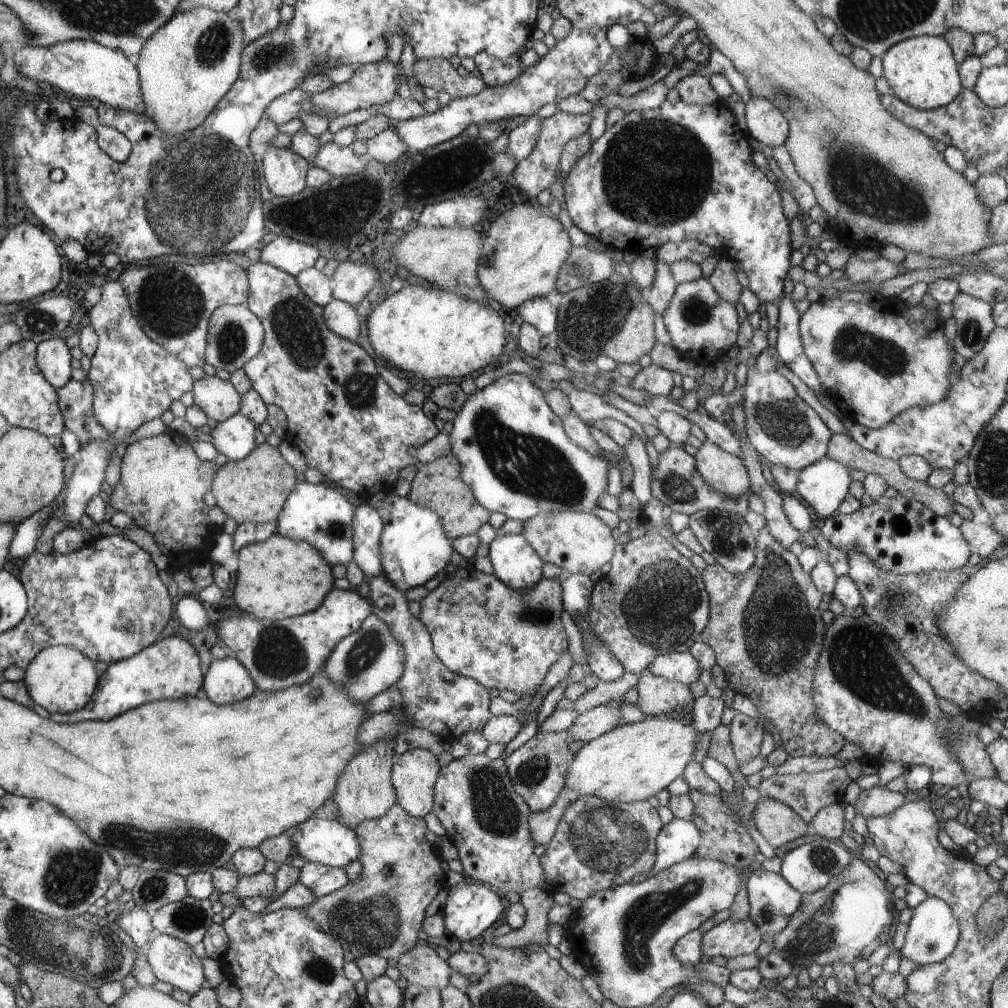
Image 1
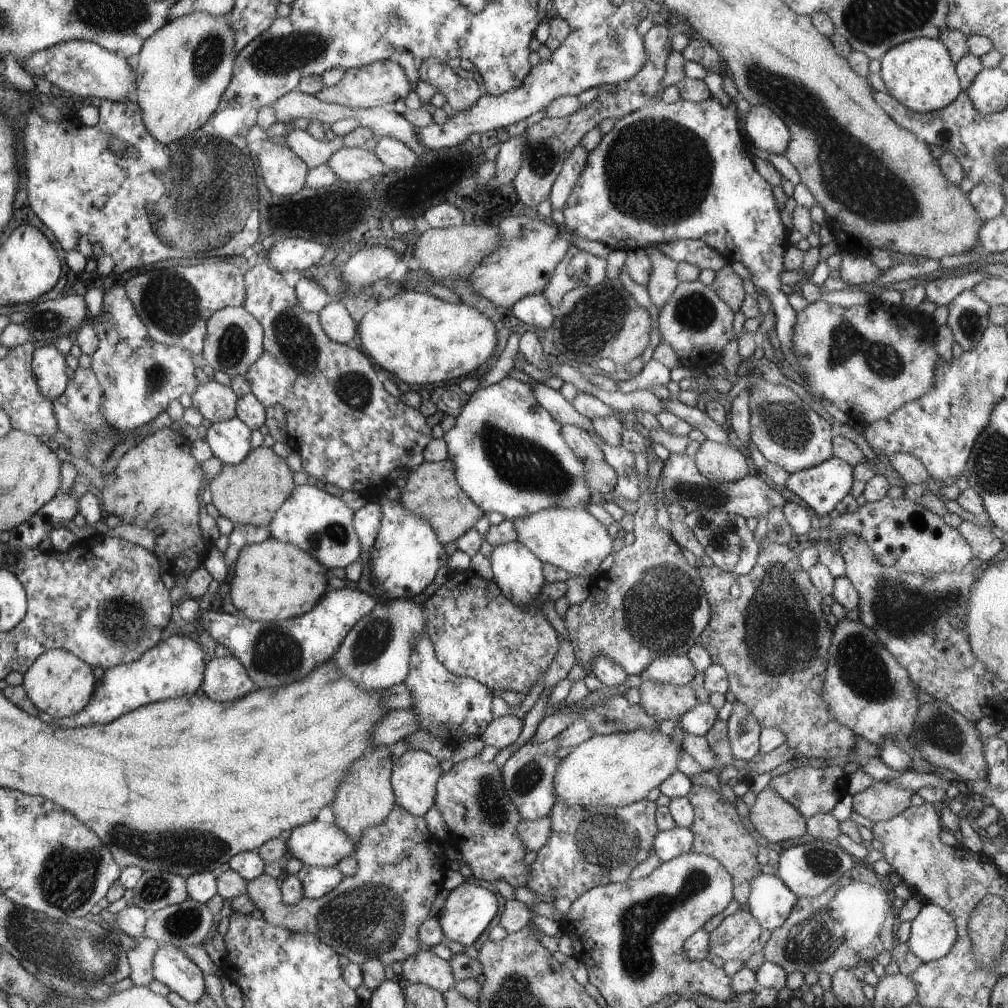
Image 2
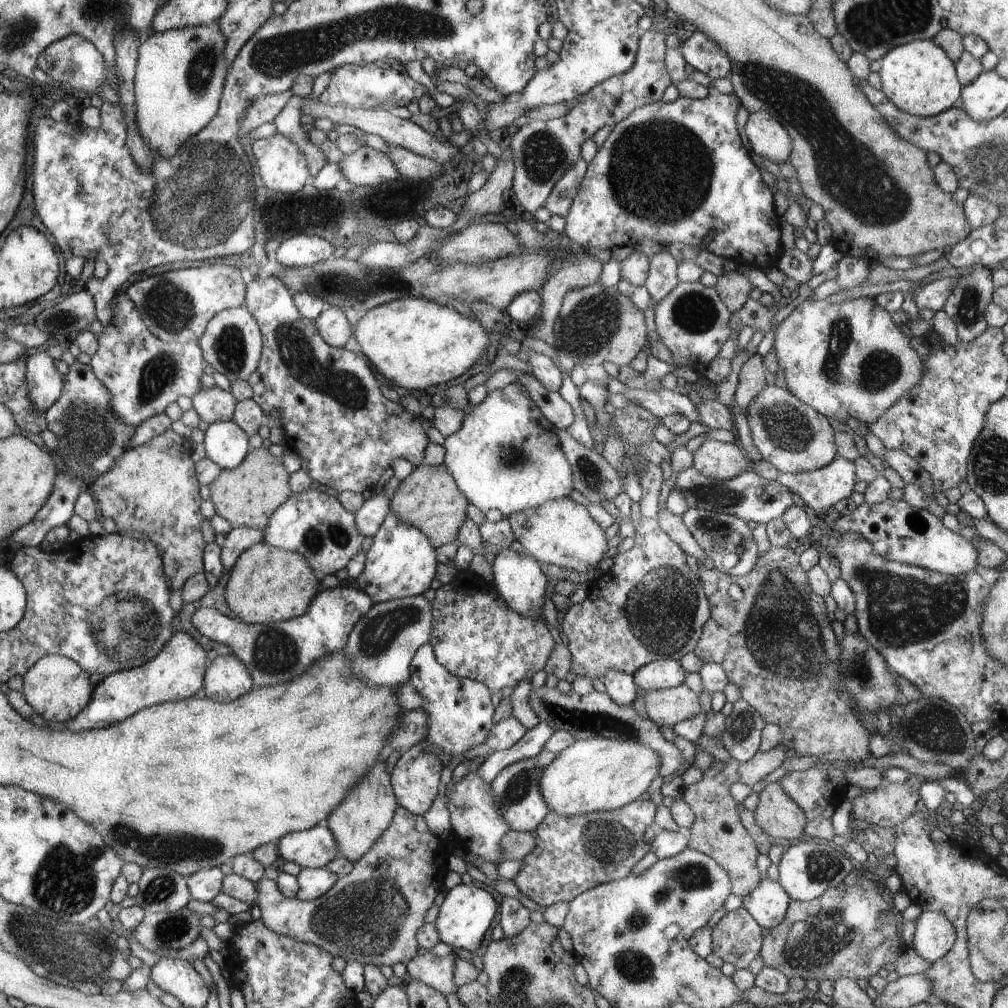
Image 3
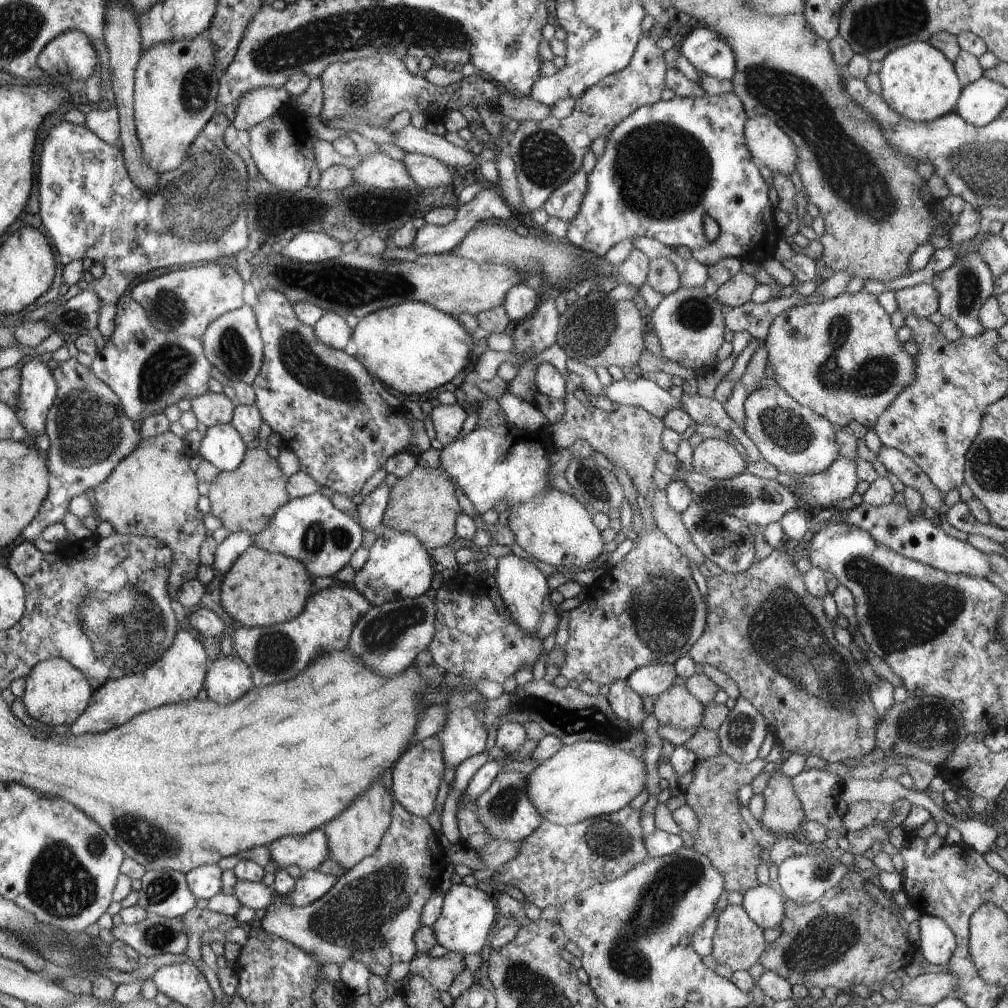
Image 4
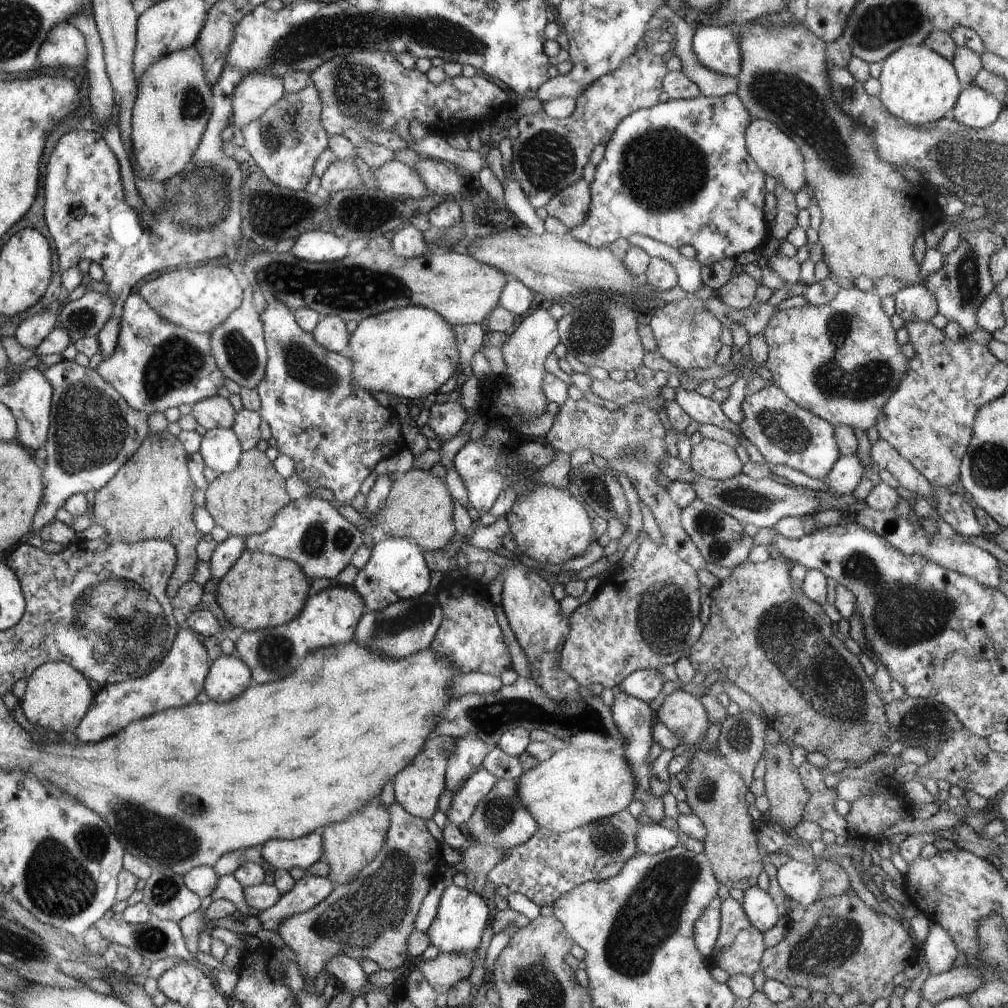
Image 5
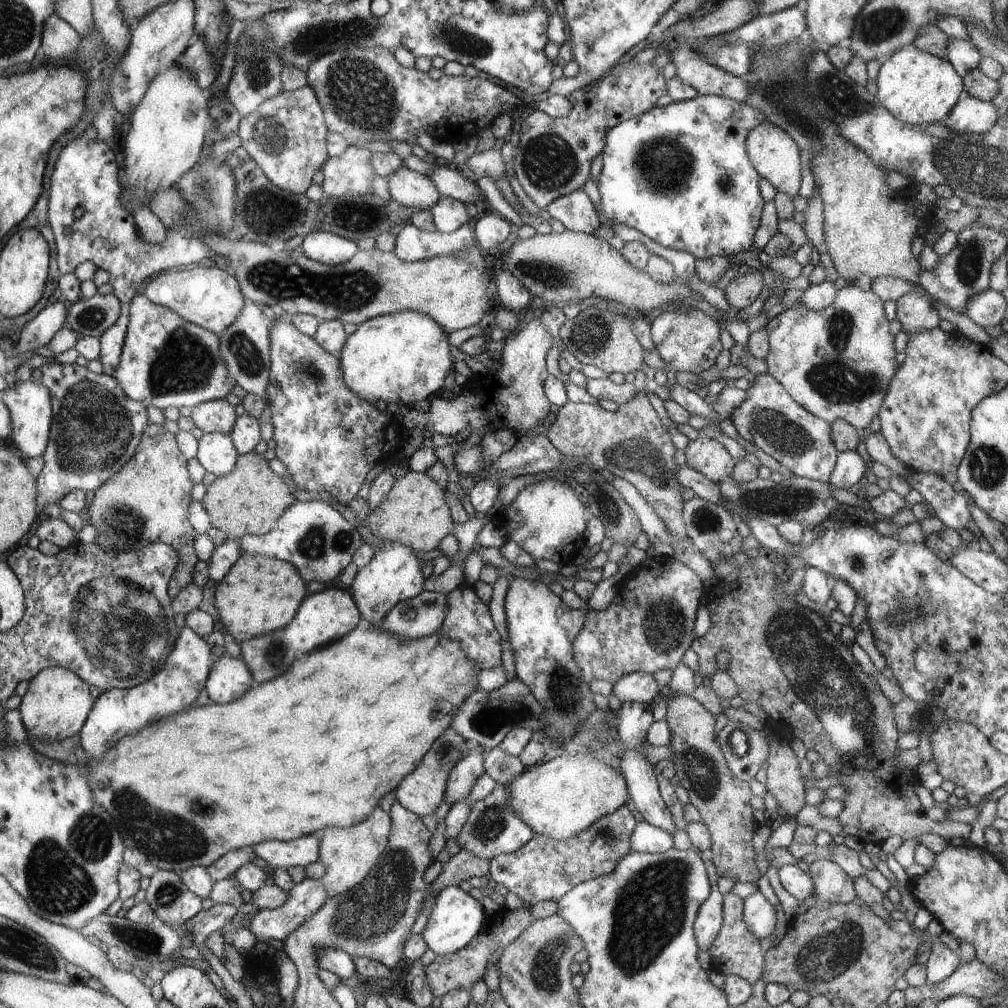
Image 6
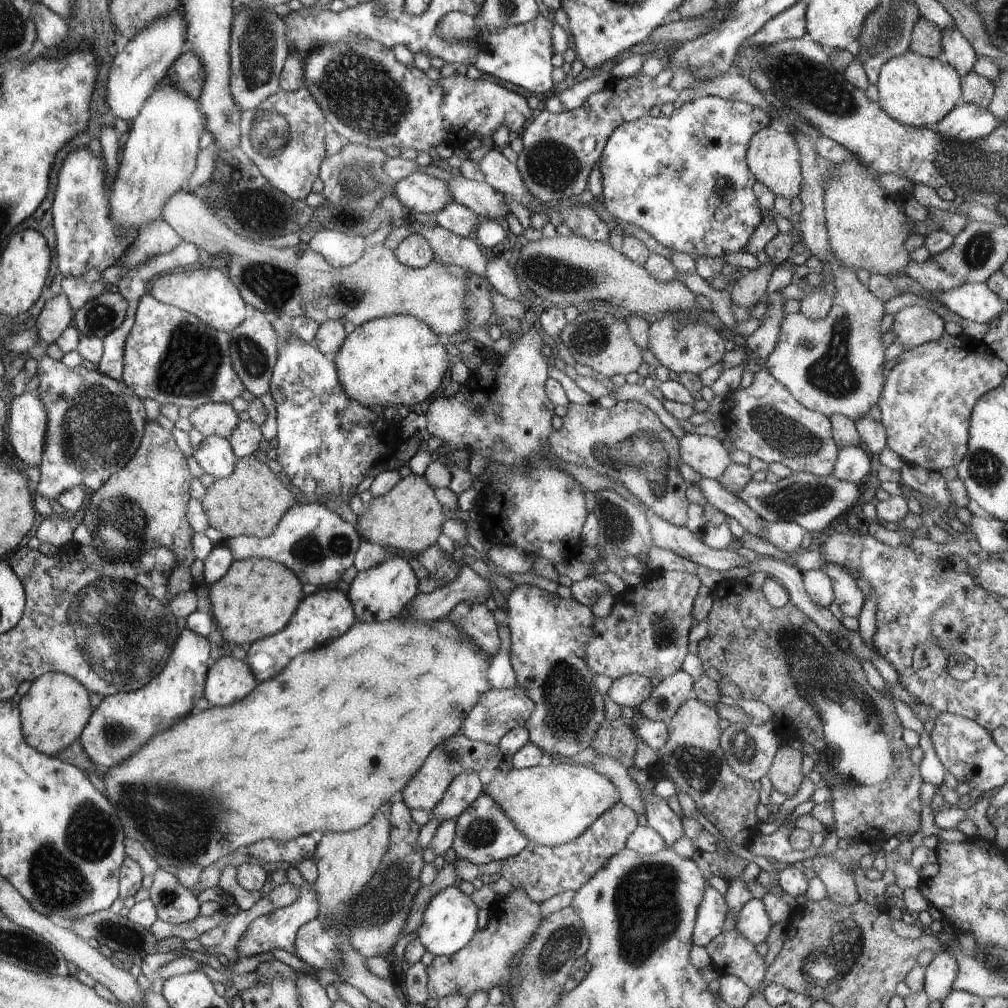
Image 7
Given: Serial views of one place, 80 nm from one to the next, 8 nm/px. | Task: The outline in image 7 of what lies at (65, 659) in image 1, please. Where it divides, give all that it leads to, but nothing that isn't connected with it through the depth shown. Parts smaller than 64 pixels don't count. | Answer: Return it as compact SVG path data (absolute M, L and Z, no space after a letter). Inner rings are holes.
M46 673L31 683L18 704L22 715L22 733L32 748L54 758L78 741L87 728L90 714L93 713L89 690L79 679L64 673Z

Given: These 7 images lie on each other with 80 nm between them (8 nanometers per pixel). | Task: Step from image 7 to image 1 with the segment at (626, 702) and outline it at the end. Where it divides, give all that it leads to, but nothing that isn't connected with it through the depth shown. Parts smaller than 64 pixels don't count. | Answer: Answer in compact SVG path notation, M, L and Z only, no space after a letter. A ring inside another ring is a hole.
M689 652L657 656L647 669L654 676L685 685L696 682L701 673L698 661Z

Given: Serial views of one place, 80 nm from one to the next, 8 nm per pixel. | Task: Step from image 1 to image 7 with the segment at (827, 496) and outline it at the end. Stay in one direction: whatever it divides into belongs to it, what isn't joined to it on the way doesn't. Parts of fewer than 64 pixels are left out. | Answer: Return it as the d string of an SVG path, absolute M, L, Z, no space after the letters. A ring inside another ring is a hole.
M860 445L839 449L832 475L840 480L858 484L866 474L874 470L876 460Z

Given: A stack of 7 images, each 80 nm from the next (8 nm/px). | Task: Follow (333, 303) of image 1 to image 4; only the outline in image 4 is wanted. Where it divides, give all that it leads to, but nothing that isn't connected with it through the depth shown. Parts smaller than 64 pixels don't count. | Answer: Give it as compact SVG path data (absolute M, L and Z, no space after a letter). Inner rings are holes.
M326 311L324 316L314 326L316 338L326 346L342 350L348 344L353 330L348 327L346 319L332 311Z

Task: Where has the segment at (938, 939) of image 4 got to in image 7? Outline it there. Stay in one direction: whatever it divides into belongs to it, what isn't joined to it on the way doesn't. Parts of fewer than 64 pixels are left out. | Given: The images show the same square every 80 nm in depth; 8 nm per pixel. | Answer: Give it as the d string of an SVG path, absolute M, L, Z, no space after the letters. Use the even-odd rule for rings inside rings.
M950 950L934 955L932 962L925 967L923 990L931 1001L942 1002L953 990L953 984L959 973L957 960Z

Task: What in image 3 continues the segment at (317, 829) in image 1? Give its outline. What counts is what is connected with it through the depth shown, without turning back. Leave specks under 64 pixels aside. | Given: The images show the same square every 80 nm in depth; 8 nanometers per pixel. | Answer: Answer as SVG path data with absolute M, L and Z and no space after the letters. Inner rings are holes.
M320 825L307 831L288 833L276 844L279 856L286 862L296 862L302 869L322 869L340 855L331 829Z

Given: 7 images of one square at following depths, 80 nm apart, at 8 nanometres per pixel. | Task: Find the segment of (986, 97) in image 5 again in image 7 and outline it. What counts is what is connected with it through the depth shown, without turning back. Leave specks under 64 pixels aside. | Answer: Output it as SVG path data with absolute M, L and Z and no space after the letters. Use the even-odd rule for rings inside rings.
M959 102L938 124L930 129L945 139L963 143L986 138L1000 126L999 121L987 108L972 103Z

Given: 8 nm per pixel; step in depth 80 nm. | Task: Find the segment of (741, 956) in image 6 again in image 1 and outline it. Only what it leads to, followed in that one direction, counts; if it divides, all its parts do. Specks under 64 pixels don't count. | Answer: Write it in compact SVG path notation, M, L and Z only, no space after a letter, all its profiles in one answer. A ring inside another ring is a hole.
M728 917L703 934L701 948L708 958L724 956L728 959L756 952L761 936L758 927L749 918L738 920Z

